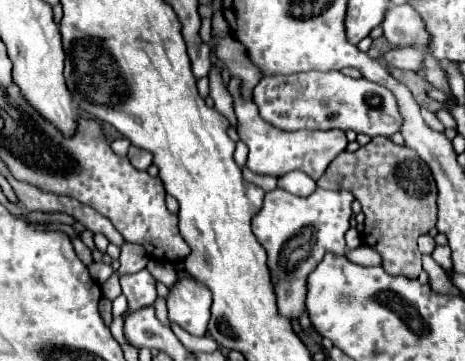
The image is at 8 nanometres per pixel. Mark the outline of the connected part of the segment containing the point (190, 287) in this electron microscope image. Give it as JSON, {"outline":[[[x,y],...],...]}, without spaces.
{"outline":[[[193,278],[177,280],[175,288],[169,292],[167,310],[169,320],[179,324],[193,336],[205,336],[211,308],[211,292]]]}

